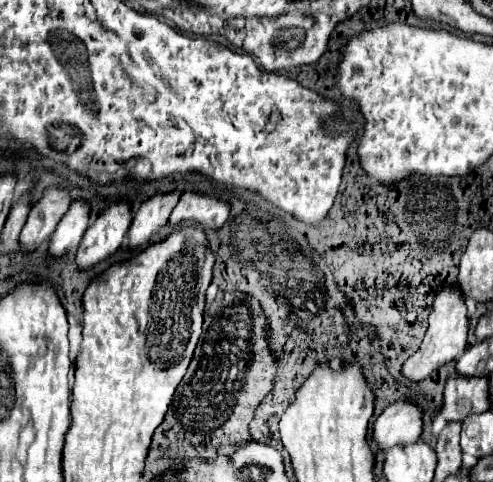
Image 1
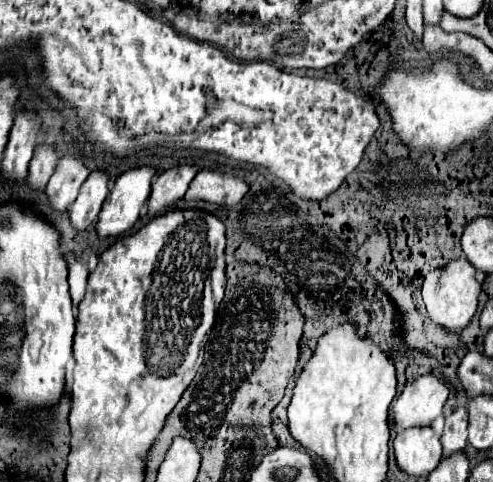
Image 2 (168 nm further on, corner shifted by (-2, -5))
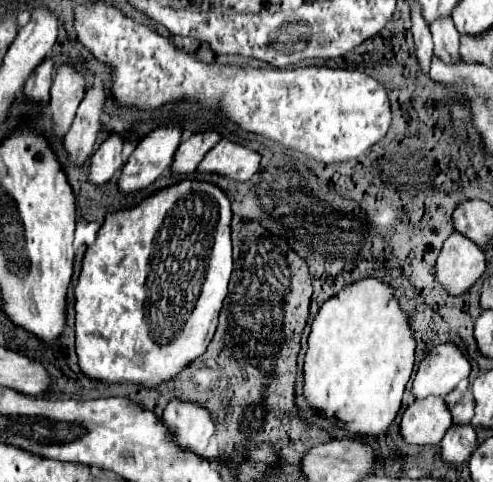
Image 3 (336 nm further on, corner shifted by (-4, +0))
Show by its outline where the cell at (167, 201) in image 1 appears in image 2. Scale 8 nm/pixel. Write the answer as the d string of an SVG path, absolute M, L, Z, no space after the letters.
M182 165L182 167L172 167L164 171L152 185L148 213L154 217L160 213L166 213L168 209L174 209L178 201L184 197L196 173L198 173L196 165Z

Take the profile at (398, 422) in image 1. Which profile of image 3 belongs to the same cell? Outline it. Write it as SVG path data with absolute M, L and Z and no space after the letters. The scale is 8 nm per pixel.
M454 344L436 346L420 364L412 382L412 396L416 400L430 394L444 398L460 380L468 378L470 364Z

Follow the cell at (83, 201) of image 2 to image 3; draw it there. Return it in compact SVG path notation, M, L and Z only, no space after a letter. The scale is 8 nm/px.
M110 136L106 138L100 148L92 154L90 158L90 176L88 182L92 186L104 186L108 184L116 172L122 168L122 138L120 136Z

